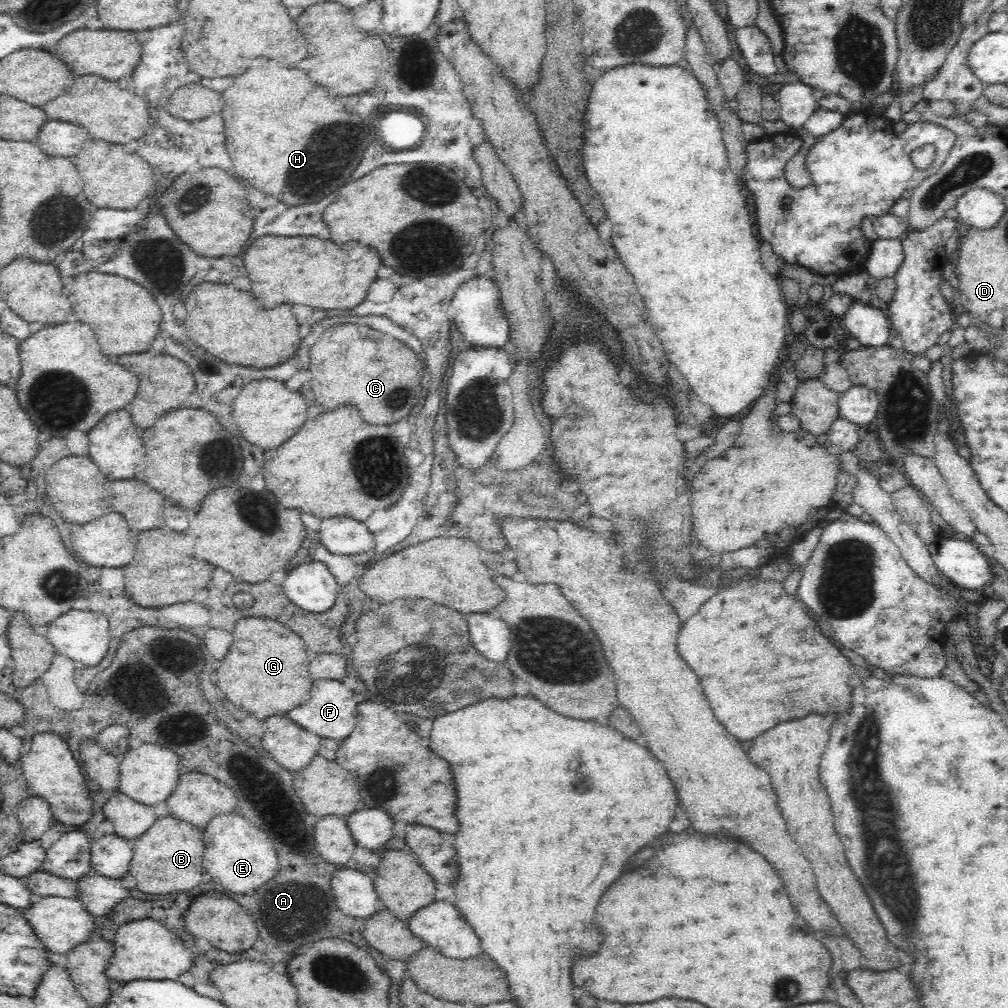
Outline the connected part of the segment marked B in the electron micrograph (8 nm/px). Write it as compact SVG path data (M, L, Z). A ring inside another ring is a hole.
M167 815L158 820L133 843L134 856L130 874L138 883L138 891L146 894L182 894L202 882L206 870L203 865L205 842L203 832L193 824Z

